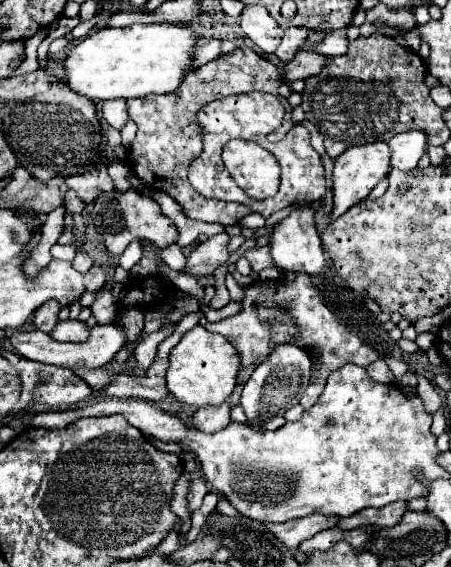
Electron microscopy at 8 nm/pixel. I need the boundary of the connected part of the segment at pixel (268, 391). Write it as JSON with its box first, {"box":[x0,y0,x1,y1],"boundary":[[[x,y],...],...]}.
{"box":[239,345,311,433],"boundary":[[[279,345],[277,349],[273,349],[267,361],[261,363],[251,373],[249,381],[243,387],[239,405],[247,415],[247,425],[257,433],[265,433],[265,427],[255,425],[255,421],[269,421],[277,415],[285,415],[285,411],[295,407],[299,403],[299,397],[303,395],[303,389],[309,385],[309,377],[311,377],[311,359],[303,349],[295,345]]]}

